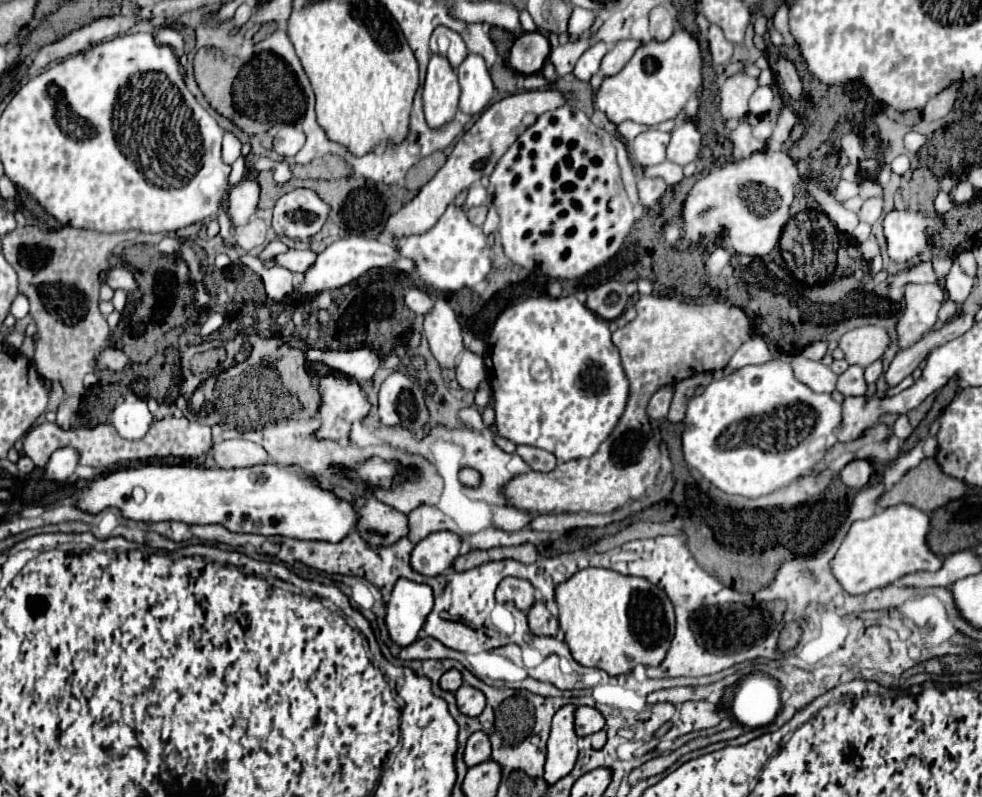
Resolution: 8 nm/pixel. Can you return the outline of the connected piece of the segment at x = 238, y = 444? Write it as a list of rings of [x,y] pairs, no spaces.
[[[222,440],[210,450],[210,456],[220,468],[244,468],[254,464],[266,464],[268,454],[260,444],[248,440]]]

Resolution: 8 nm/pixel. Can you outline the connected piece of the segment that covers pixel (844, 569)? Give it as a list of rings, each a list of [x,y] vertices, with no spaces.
[[[898,504],[892,508],[886,508],[882,514],[874,514],[868,520],[854,522],[854,526],[850,528],[846,540],[842,542],[838,554],[832,560],[834,576],[838,578],[838,582],[842,584],[842,588],[848,594],[866,594],[870,590],[884,588],[884,586],[888,586],[888,584],[892,584],[892,582],[896,582],[902,576],[912,574],[912,572],[940,570],[942,560],[928,548],[928,542],[926,542],[928,532],[930,532],[930,516],[926,512],[914,508],[914,506],[908,506],[908,504]]]

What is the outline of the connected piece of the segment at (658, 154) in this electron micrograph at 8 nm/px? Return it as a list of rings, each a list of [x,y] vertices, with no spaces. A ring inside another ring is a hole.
[[[648,128],[644,132],[640,132],[634,142],[630,144],[632,150],[632,158],[640,164],[640,166],[656,166],[658,162],[666,160],[666,146],[670,142],[670,134],[656,130],[656,128]]]

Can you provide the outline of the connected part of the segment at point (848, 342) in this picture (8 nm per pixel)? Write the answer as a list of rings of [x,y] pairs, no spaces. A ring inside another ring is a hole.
[[[880,326],[854,328],[846,332],[840,340],[840,350],[846,356],[846,362],[862,368],[882,358],[888,346],[890,346],[890,334]]]

